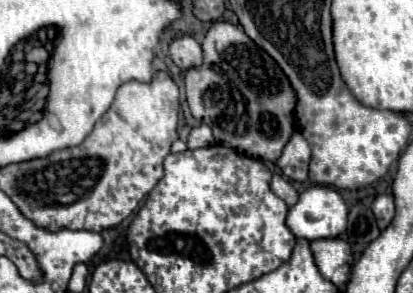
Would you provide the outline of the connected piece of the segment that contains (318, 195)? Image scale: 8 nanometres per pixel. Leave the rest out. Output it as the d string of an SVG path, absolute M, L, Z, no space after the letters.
M312 186L288 208L286 226L296 238L338 238L346 230L346 216L348 208L334 188Z

